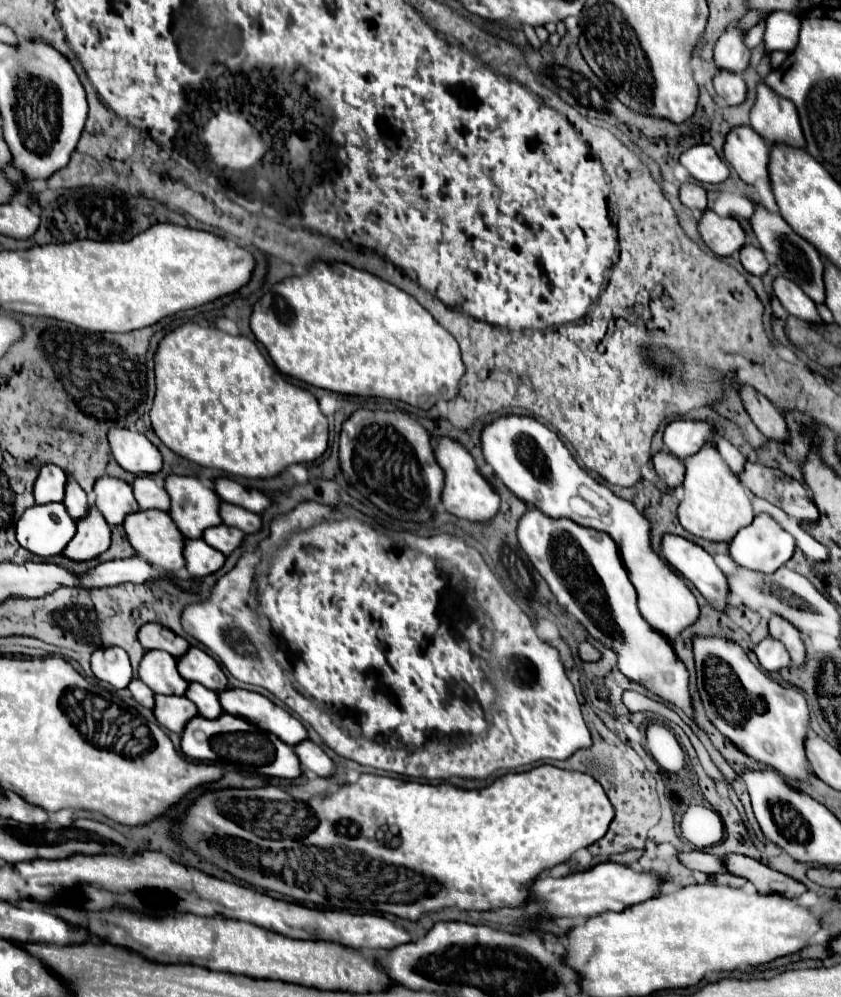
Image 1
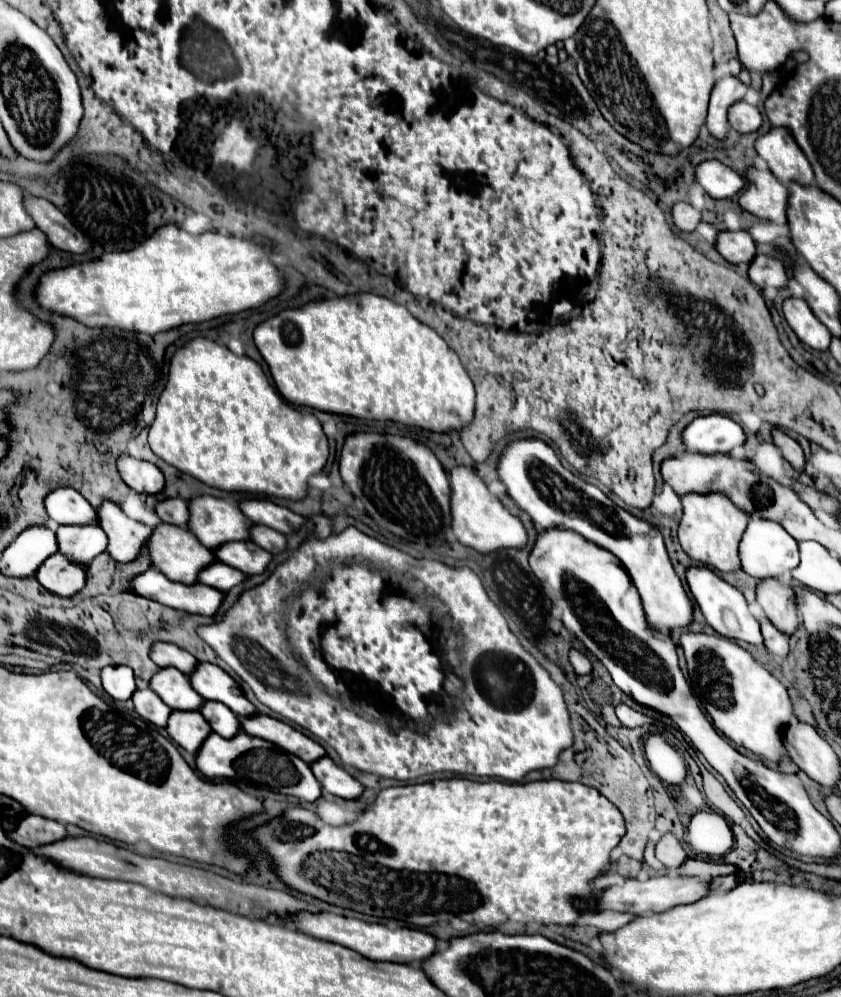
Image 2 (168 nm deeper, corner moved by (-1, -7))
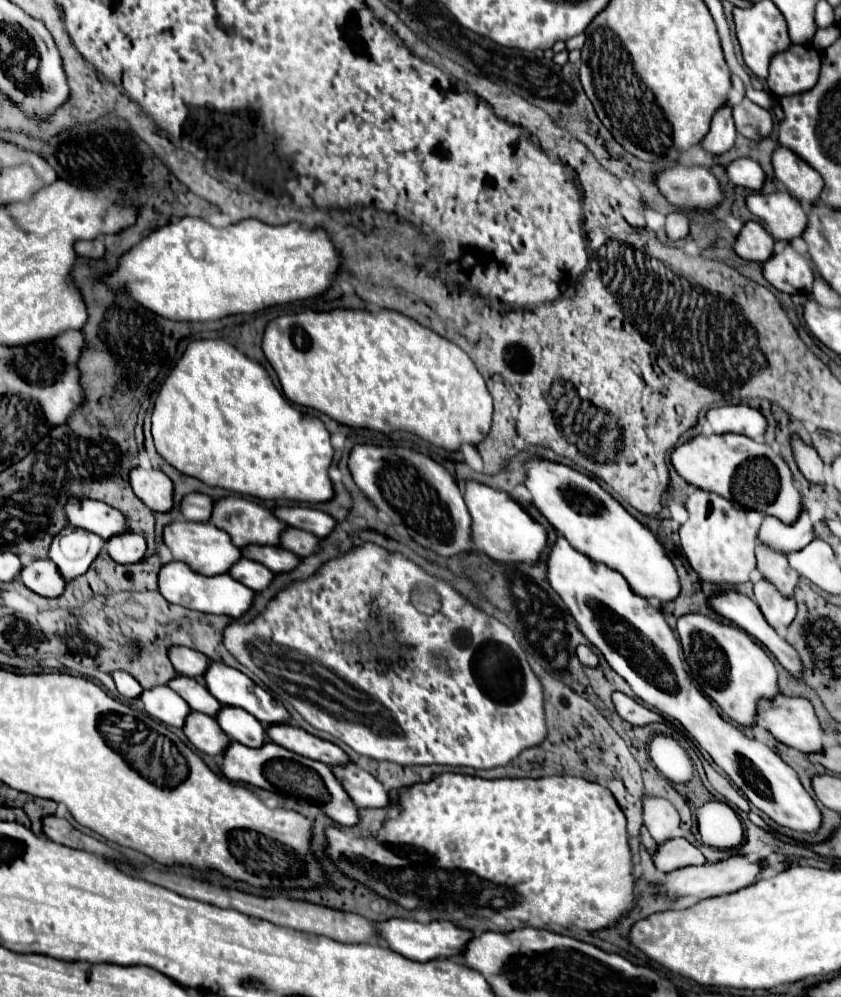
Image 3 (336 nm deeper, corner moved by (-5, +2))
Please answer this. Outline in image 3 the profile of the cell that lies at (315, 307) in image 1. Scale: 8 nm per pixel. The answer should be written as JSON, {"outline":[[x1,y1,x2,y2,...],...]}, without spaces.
{"outline":[[344,309,344,311,330,311,330,313,304,311,304,313,298,313,298,315,280,315,280,317,272,319,266,325,262,349,264,349,264,355,266,355,268,363,274,367,274,371,278,375,278,381,282,385,284,395,294,405,316,409,316,411,328,415,330,419,338,421,340,425,348,425,348,427,354,427,354,429,370,429,370,431,378,431,378,433,384,433,384,435,390,435,392,431,410,431,410,433,418,435,420,439,428,441,430,445,442,447,446,451,458,451,464,443,478,445,490,433,490,427,492,427,492,395,488,393,486,383,484,383,482,375,478,373,474,361,458,345,450,343,448,339,440,337,438,333,418,325,414,319,404,317,404,315,396,313,396,311,382,309,378,313,372,313,372,311,350,311,350,309]]}

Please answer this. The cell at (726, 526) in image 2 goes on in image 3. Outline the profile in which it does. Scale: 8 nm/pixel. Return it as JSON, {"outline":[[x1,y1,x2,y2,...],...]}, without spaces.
{"outline":[[696,489,688,501,688,521,680,527,680,545,690,567,700,575,702,581,712,585,742,585,750,581,756,569,756,531,748,525,746,513,736,509,730,501,716,493]]}

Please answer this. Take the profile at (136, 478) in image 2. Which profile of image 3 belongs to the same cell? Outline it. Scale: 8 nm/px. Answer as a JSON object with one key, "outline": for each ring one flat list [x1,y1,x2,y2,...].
{"outline":[[136,467,130,471,130,483,136,497,152,511,168,513,174,505,174,491,172,481,158,469,146,471]]}

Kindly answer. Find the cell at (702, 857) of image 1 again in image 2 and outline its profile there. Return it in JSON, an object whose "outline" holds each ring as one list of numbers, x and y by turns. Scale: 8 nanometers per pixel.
{"outline":[[664,834,664,838,660,838,656,844,656,858,668,870,678,870,688,860,688,854,672,834]]}

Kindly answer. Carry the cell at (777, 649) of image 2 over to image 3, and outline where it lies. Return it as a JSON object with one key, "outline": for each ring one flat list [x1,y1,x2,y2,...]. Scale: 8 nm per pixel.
{"outline":[[758,579,754,583,754,597,758,601,760,611,772,627,788,627,796,617,796,601,794,597,782,597,782,593,768,583,766,579]]}

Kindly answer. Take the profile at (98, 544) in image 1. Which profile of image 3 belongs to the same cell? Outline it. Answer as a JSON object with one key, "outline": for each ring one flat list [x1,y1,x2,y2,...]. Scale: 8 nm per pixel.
{"outline":[[48,559,32,561,30,565,22,567,20,581,34,593,42,597,60,597,64,591,64,579,60,577,56,565]]}

